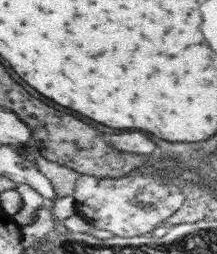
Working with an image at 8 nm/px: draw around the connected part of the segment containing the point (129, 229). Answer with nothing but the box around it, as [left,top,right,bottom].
[36,158,184,238]

